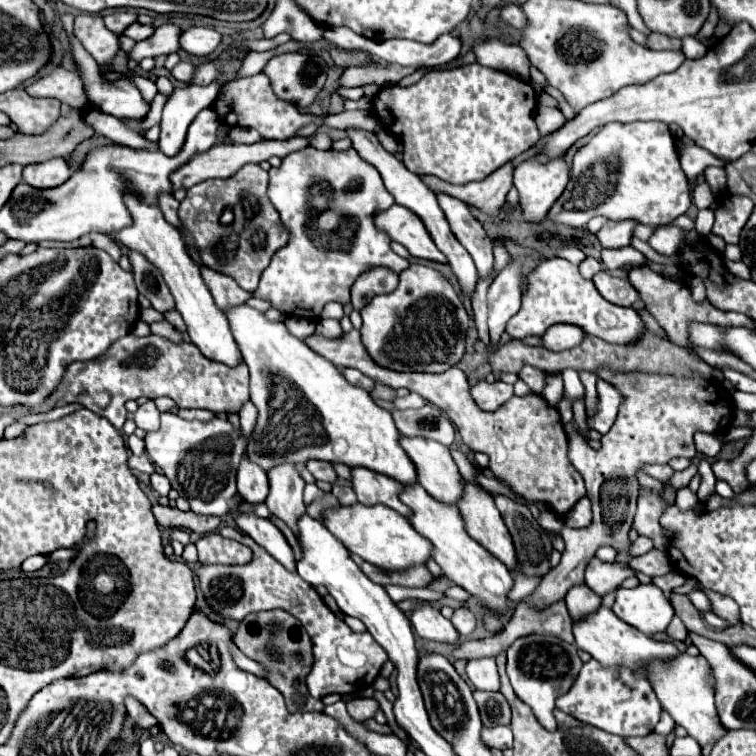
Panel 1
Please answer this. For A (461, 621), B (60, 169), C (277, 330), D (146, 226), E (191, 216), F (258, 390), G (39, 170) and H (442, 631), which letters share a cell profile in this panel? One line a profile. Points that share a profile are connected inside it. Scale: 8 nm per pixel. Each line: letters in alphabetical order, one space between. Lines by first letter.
A
B G
C F
D
E
H

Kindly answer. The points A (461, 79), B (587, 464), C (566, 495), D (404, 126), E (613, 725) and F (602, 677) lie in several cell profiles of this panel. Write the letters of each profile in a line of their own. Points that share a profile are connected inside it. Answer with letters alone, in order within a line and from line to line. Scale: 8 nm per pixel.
A D
B
C
E F

